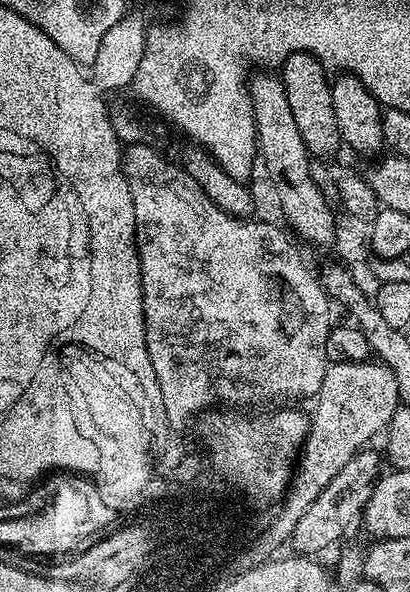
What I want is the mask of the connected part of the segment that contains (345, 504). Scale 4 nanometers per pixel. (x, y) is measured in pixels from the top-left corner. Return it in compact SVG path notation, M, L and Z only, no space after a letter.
M373 446L361 449L352 456L347 465L339 470L335 478L326 481L323 491L312 500L311 506L296 523L289 543L294 553L301 556L317 556L334 543L335 546L343 538L341 536L350 528L356 518L362 515L375 483L381 476L383 456L379 450L378 452L373 449Z

